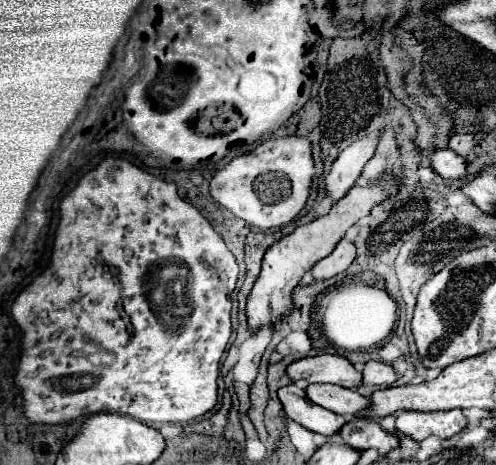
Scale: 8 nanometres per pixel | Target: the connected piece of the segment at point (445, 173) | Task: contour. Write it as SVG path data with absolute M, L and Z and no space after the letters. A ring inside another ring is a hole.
M437 149L431 157L431 167L445 179L465 179L467 177L467 161L451 149Z

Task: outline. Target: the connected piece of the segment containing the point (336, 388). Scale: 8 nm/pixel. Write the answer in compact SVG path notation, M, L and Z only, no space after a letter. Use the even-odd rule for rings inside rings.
M331 383L309 385L307 397L313 403L317 403L329 411L343 415L345 419L361 415L371 405L371 401L367 397L359 395L357 391L341 387L341 385L331 385Z

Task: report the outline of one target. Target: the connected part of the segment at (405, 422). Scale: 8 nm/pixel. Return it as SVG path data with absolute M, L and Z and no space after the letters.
M461 409L449 411L401 411L397 415L397 431L423 441L429 435L449 439L467 427L467 417Z

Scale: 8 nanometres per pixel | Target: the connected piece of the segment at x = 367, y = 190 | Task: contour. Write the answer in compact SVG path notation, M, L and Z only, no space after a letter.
M397 173L391 175L381 175L379 179L371 181L367 187L353 187L343 199L339 199L333 209L307 223L297 227L291 235L285 235L281 241L277 241L263 259L263 269L261 275L247 299L247 319L249 319L249 327L251 331L257 331L259 327L279 321L281 317L285 317L291 311L291 293L293 289L299 285L303 273L307 269L311 269L319 259L323 259L325 255L329 255L333 251L333 247L341 241L341 237L347 233L347 229L351 229L359 219L367 217L371 213L371 209L379 203L383 203L389 197L395 197L401 185L401 177Z

